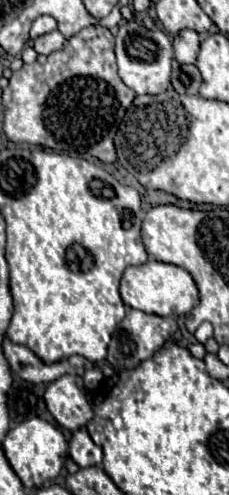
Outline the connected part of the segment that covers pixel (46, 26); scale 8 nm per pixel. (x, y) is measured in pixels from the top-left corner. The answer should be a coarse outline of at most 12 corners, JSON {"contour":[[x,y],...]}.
{"contour":[[38,17],[30,29],[36,39],[56,29],[54,17]]}

